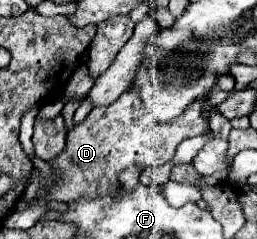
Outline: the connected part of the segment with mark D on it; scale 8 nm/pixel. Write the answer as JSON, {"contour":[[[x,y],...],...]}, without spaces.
{"contour":[[[132,86],[116,102],[108,106],[96,106],[82,124],[68,132],[64,152],[52,162],[54,168],[64,174],[64,180],[58,182],[48,194],[44,194],[40,178],[38,196],[48,196],[50,200],[58,202],[102,198],[120,186],[120,172],[128,168],[144,172],[148,166],[168,164],[172,162],[174,152],[182,140],[200,136],[208,130],[208,120],[204,118],[204,104],[208,98],[206,94],[192,102],[186,114],[176,118],[172,124],[160,124],[158,118],[150,118],[136,90],[138,88]]]}

